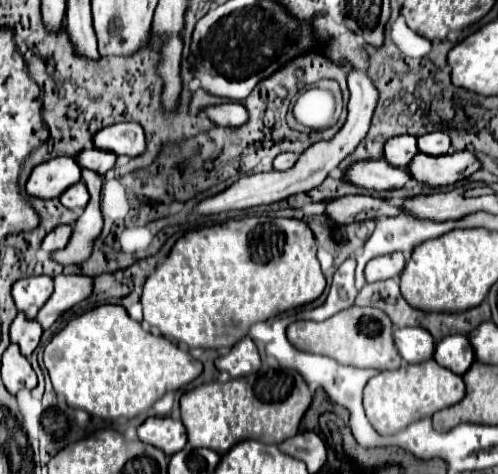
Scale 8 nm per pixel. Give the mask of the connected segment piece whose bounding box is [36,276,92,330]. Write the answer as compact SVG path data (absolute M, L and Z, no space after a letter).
M54 276L54 292L40 308L36 322L46 330L56 318L74 304L88 298L92 292L92 278L88 276Z

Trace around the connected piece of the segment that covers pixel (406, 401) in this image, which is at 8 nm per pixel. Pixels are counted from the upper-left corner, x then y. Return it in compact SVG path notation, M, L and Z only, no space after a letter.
M432 358L422 364L406 364L394 372L380 372L364 388L364 410L378 434L388 436L404 430L410 422L432 416L440 408L452 406L464 398L464 382L462 376L452 370L438 366Z

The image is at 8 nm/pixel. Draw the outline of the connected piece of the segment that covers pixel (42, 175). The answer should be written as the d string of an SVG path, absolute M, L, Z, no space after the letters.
M58 156L48 162L38 164L30 180L26 184L26 190L30 196L38 198L56 198L70 186L80 182L80 166L70 156Z

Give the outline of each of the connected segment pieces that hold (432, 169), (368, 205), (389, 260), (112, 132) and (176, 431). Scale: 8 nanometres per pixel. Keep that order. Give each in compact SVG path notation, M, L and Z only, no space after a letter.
M454 152L444 156L426 156L418 154L414 162L410 162L408 172L414 180L428 186L448 186L460 180L470 178L478 172L482 164L472 152Z
M344 196L328 202L328 216L340 224L352 224L378 216L400 216L400 214L404 214L400 206L372 196Z
M394 252L394 254L386 254L386 256L378 256L372 258L366 264L366 282L378 282L378 280L388 280L394 278L402 272L404 268L404 254L402 252Z
M124 122L118 126L108 126L94 136L94 146L100 150L114 152L118 156L140 156L146 152L146 138L142 126L134 122Z
M170 416L164 418L148 418L140 428L138 436L146 444L154 444L164 450L168 456L180 452L186 446L186 430L180 420Z

